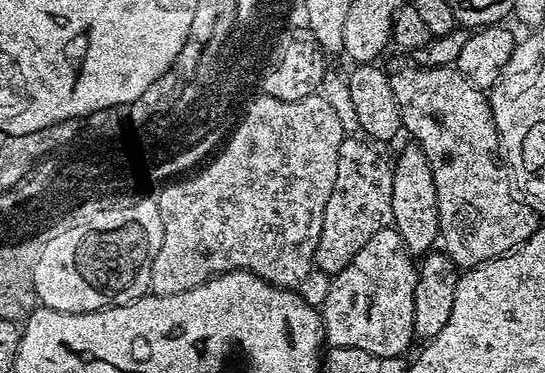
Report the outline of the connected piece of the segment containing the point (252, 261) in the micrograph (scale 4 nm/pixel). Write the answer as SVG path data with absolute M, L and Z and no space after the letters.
M320 93L307 96L303 100L275 100L272 98L271 100L255 100L254 102L248 103L245 115L243 116L243 124L240 125L240 129L236 130L233 135L227 138L225 147L223 148L223 153L221 153L220 161L216 161L201 168L205 170L199 171L194 178L185 178L182 182L173 182L170 186L163 187L161 195L156 195L155 201L159 208L159 212L161 213L161 219L163 220L163 244L159 244L159 253L155 256L155 264L151 264L151 280L149 281L150 291L155 294L161 294L162 296L171 296L172 294L178 294L179 292L187 292L191 288L199 288L199 284L211 280L217 274L226 274L229 270L250 270L255 276L267 280L273 286L297 288L303 278L315 269L313 257L315 256L317 245L319 244L319 232L323 232L323 212L327 212L327 200L331 196L331 188L335 184L335 168L339 164L339 144L345 139L345 137L347 137L347 132L339 120L335 108L331 108L329 99L322 96Z

